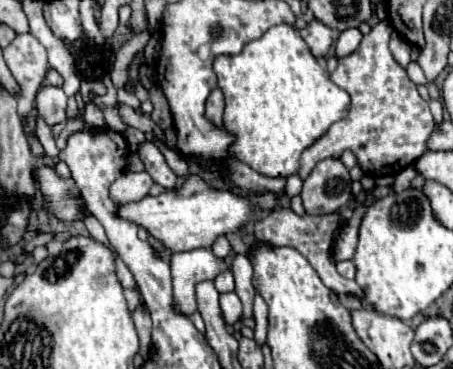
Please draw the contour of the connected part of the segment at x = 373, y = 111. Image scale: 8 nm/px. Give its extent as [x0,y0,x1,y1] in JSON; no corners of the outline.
[298,21,436,179]

